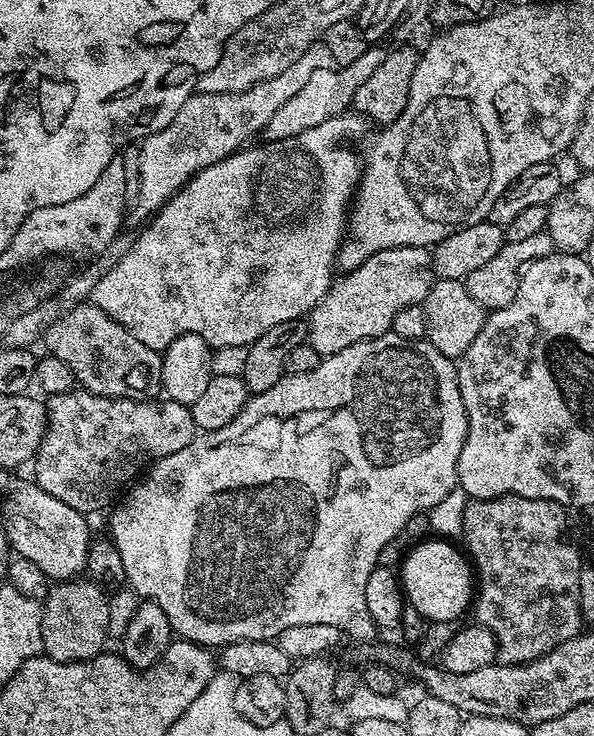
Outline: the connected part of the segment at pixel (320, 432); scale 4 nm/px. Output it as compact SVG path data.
M392 331L387 332L384 336L375 336L362 342L354 342L354 346L346 346L346 350L338 350L338 354L333 356L323 357L320 364L314 366L314 370L306 370L306 374L294 374L293 376L285 374L277 384L270 386L270 390L255 393L245 404L244 409L229 424L222 426L222 430L200 432L190 442L190 446L182 446L182 450L157 460L143 473L139 482L131 485L130 491L127 493L127 495L129 494L128 501L125 504L117 503L111 509L111 512L113 512L110 538L114 542L114 546L118 546L118 555L122 557L122 566L126 566L126 581L131 589L136 592L138 597L144 600L152 600L158 606L162 606L166 618L170 618L170 626L177 637L193 640L195 644L205 646L223 646L234 642L242 642L243 640L275 641L282 634L282 630L290 630L290 626L318 626L321 624L322 626L338 626L341 634L347 639L349 636L350 639L356 640L355 642L372 642L377 639L378 629L374 618L370 618L370 610L366 610L366 581L370 579L370 574L380 564L380 555L385 546L390 544L395 536L405 531L411 525L408 523L419 512L420 515L427 513L429 508L432 508L438 502L442 502L442 498L446 498L446 494L450 494L452 488L457 487L458 454L462 454L462 446L466 442L467 433L468 415L466 414L466 406L462 402L462 394L458 390L458 378L456 377L454 361L446 358L446 354L434 350L434 346L428 343L427 339L407 340L406 338L398 338L398 334L394 334Z

